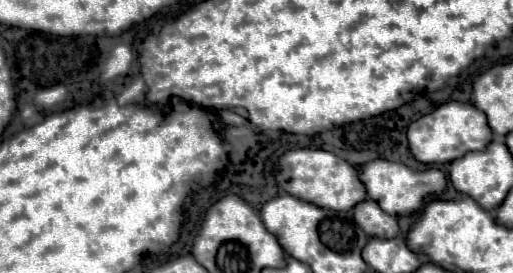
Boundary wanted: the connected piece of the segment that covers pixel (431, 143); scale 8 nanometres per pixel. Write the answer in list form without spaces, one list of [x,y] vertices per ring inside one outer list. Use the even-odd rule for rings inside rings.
[[[457,101],[439,105],[433,113],[413,121],[407,129],[409,151],[419,163],[425,163],[425,165],[451,163],[461,155],[465,155],[467,151],[483,151],[491,141],[491,137],[493,133],[489,131],[485,115],[477,111],[471,103],[457,103]]]

